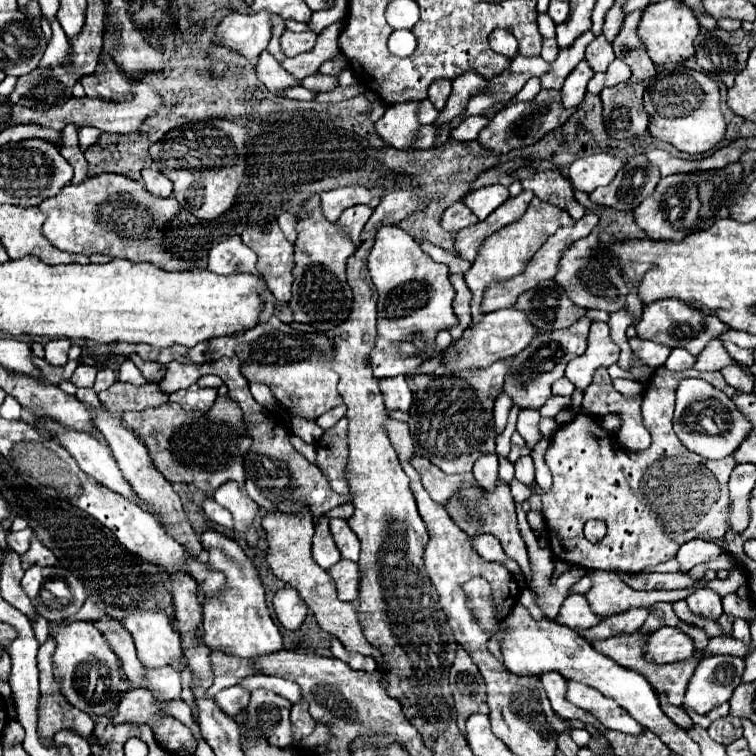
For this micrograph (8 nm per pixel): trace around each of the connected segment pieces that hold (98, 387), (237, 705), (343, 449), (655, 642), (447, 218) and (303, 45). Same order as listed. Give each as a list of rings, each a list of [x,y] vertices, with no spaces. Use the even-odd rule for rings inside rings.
[[[101,367],[101,369],[99,369],[99,373],[97,373],[97,379],[95,379],[93,389],[99,393],[99,391],[103,391],[103,389],[111,387],[115,381],[117,381],[115,373],[113,373],[109,367]]]
[[[233,685],[233,687],[229,687],[229,689],[219,691],[213,699],[215,699],[217,707],[219,707],[225,715],[235,717],[241,709],[247,707],[247,703],[249,703],[249,691],[245,691],[245,689],[239,687],[239,685]]]
[[[341,417],[337,425],[325,431],[317,445],[317,463],[323,475],[329,479],[329,485],[337,493],[347,493],[347,459],[349,459],[349,445],[347,445],[347,417]]]
[[[661,627],[647,641],[647,655],[655,663],[673,663],[679,659],[687,659],[693,651],[693,639],[675,627]]]
[[[457,201],[451,207],[447,207],[441,217],[441,227],[449,233],[457,233],[459,229],[465,229],[475,223],[477,223],[477,217],[473,215],[473,211],[469,207],[465,207],[463,201]]]
[[[285,31],[281,37],[281,49],[287,57],[295,57],[299,53],[311,51],[315,41],[317,41],[317,33],[313,33],[313,31],[305,31],[305,33]]]

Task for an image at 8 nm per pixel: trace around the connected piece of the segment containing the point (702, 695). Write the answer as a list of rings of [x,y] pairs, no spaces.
[[[711,655],[705,657],[685,691],[685,705],[705,715],[713,707],[731,699],[737,685],[741,685],[741,675],[745,671],[745,657],[733,655]]]

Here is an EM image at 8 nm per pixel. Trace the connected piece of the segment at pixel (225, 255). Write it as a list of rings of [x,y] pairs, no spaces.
[[[237,235],[227,237],[211,247],[207,269],[217,275],[231,275],[231,273],[259,275],[255,251],[243,245]]]

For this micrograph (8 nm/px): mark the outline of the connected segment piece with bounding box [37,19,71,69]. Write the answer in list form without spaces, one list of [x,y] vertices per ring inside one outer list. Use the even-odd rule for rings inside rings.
[[[57,19],[51,21],[51,29],[53,29],[53,37],[51,37],[51,41],[49,41],[49,45],[45,49],[45,55],[43,55],[41,63],[37,65],[39,69],[71,65],[71,43],[69,43],[67,35],[63,33]]]

